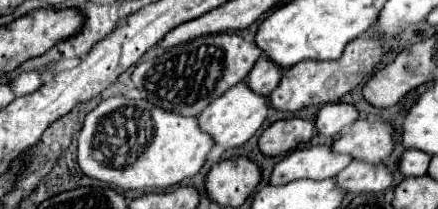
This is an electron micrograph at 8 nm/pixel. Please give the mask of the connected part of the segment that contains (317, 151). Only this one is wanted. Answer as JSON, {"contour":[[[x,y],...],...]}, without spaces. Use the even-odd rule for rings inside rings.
{"contour":[[[307,145],[283,157],[273,173],[271,185],[287,185],[297,179],[327,179],[335,177],[351,163],[351,155],[341,155],[331,145]]]}

